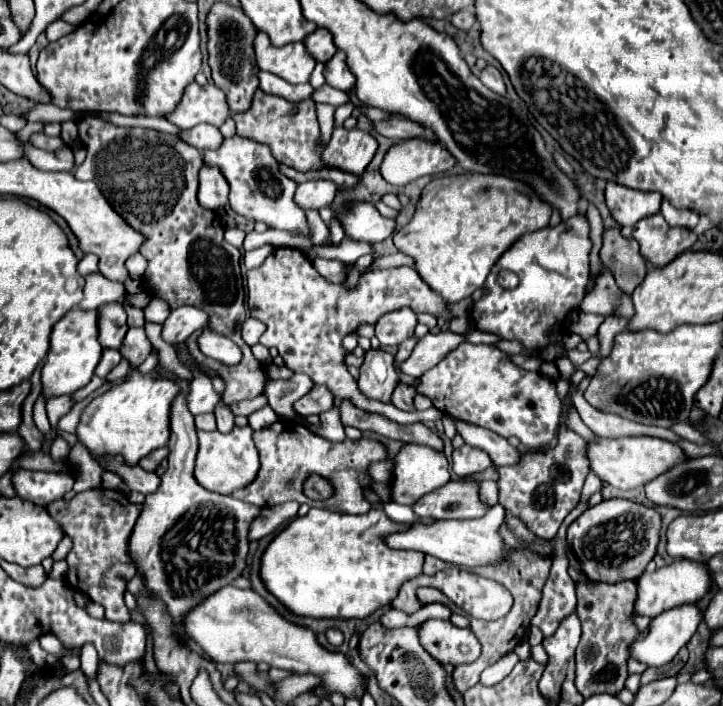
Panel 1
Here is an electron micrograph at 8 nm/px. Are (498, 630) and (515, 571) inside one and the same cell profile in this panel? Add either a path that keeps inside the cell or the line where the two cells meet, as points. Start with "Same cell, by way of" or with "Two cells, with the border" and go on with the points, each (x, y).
Same cell, by way of (516, 613)

